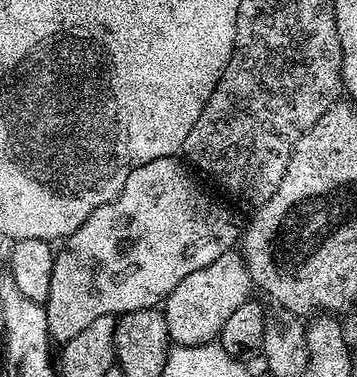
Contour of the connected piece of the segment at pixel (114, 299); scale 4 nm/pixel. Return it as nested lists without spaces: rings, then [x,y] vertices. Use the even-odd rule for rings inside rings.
[[[164,156],[163,158],[155,158],[146,164],[140,164],[139,167],[131,170],[131,174],[127,174],[127,182],[121,193],[111,202],[99,206],[99,210],[92,212],[87,218],[87,222],[83,222],[83,226],[79,226],[79,230],[75,230],[70,236],[65,237],[63,243],[56,249],[53,258],[51,290],[44,303],[49,334],[54,341],[64,342],[75,338],[75,334],[80,334],[85,327],[91,326],[91,322],[95,322],[95,318],[117,316],[122,312],[164,305],[165,300],[171,294],[171,290],[175,290],[175,286],[179,286],[179,282],[183,282],[183,278],[187,278],[187,274],[191,274],[195,270],[203,270],[203,266],[211,266],[211,262],[215,262],[215,258],[219,258],[219,254],[230,251],[238,243],[239,224],[237,228],[236,218],[219,201],[212,200],[205,193],[204,186],[196,178],[198,179],[191,171],[190,165],[177,156]]]

